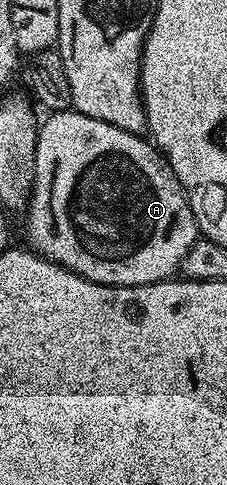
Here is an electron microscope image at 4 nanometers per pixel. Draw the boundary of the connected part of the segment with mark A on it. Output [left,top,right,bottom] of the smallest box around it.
[25,111,201,285]

